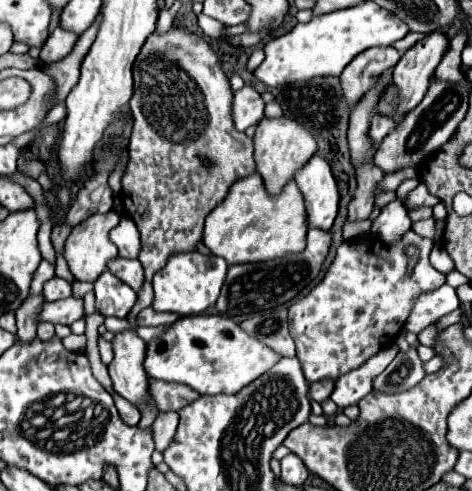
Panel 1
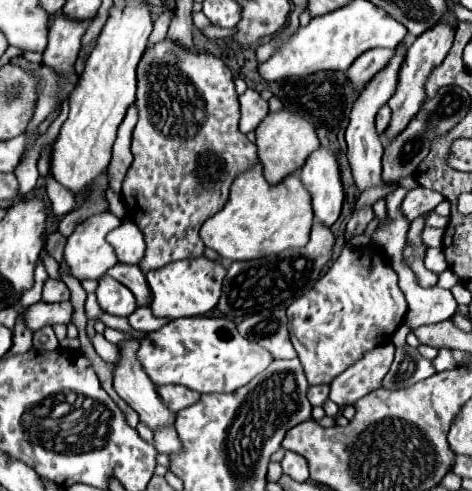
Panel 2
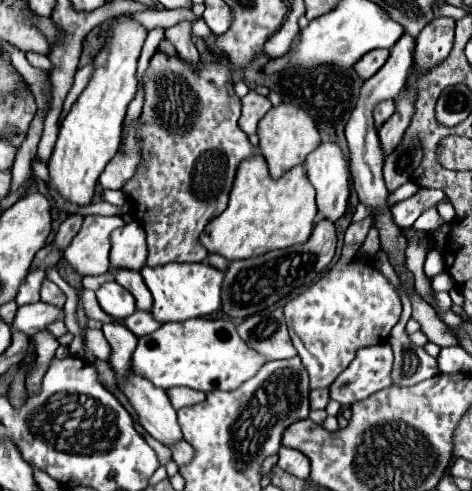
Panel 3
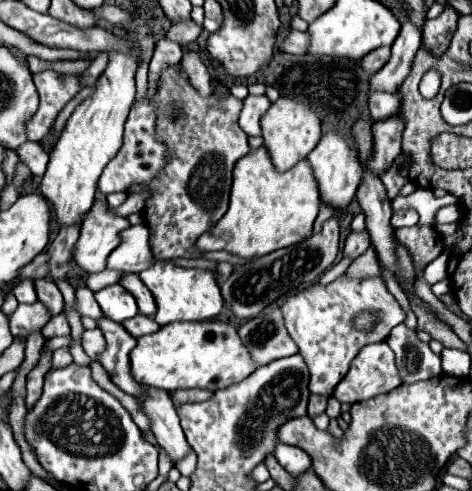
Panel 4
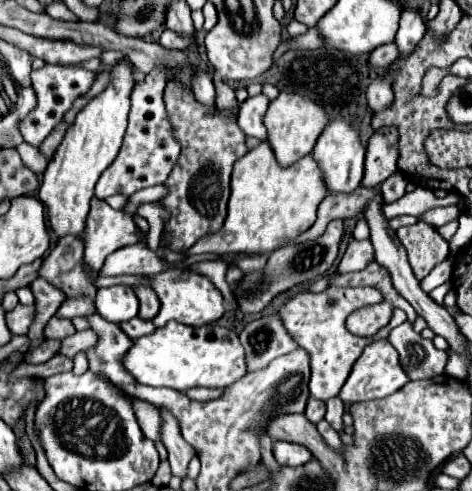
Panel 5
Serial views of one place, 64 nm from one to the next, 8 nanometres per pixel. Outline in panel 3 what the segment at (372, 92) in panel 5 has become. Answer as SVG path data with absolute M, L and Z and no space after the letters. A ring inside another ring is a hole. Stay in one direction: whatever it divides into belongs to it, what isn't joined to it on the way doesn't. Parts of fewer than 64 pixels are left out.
M382 100L374 106L374 122L376 126L384 124L392 114L396 112L396 102L394 100Z

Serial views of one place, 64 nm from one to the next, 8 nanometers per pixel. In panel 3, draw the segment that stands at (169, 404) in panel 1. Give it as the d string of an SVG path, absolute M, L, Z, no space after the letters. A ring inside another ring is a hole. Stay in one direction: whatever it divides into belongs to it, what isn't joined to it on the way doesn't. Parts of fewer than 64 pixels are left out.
M170 388L168 398L172 400L172 406L176 410L180 410L184 406L192 406L192 404L202 402L206 398L206 394L200 390L192 390L192 388Z

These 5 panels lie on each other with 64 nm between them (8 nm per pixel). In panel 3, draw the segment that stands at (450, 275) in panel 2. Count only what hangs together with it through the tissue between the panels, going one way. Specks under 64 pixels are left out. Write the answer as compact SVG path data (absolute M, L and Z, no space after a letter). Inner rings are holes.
M442 272L432 280L432 288L434 292L450 292L454 288L454 280L448 272Z

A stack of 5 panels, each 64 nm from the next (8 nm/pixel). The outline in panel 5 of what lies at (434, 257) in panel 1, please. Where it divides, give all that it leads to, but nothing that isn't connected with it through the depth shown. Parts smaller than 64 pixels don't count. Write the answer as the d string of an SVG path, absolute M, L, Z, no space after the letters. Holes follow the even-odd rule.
M446 260L444 264L438 264L438 266L424 278L424 282L420 282L420 284L422 284L422 290L424 290L426 294L430 294L438 284L446 282L450 276L452 276L452 266L450 266L450 262Z

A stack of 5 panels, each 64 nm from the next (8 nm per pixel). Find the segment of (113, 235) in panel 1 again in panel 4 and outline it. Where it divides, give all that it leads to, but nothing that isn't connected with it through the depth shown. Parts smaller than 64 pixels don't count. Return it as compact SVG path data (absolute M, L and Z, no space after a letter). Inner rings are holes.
M144 224L130 226L122 232L120 246L108 256L110 270L118 270L122 274L140 274L142 270L148 270L154 266L154 256L148 242L148 228Z

